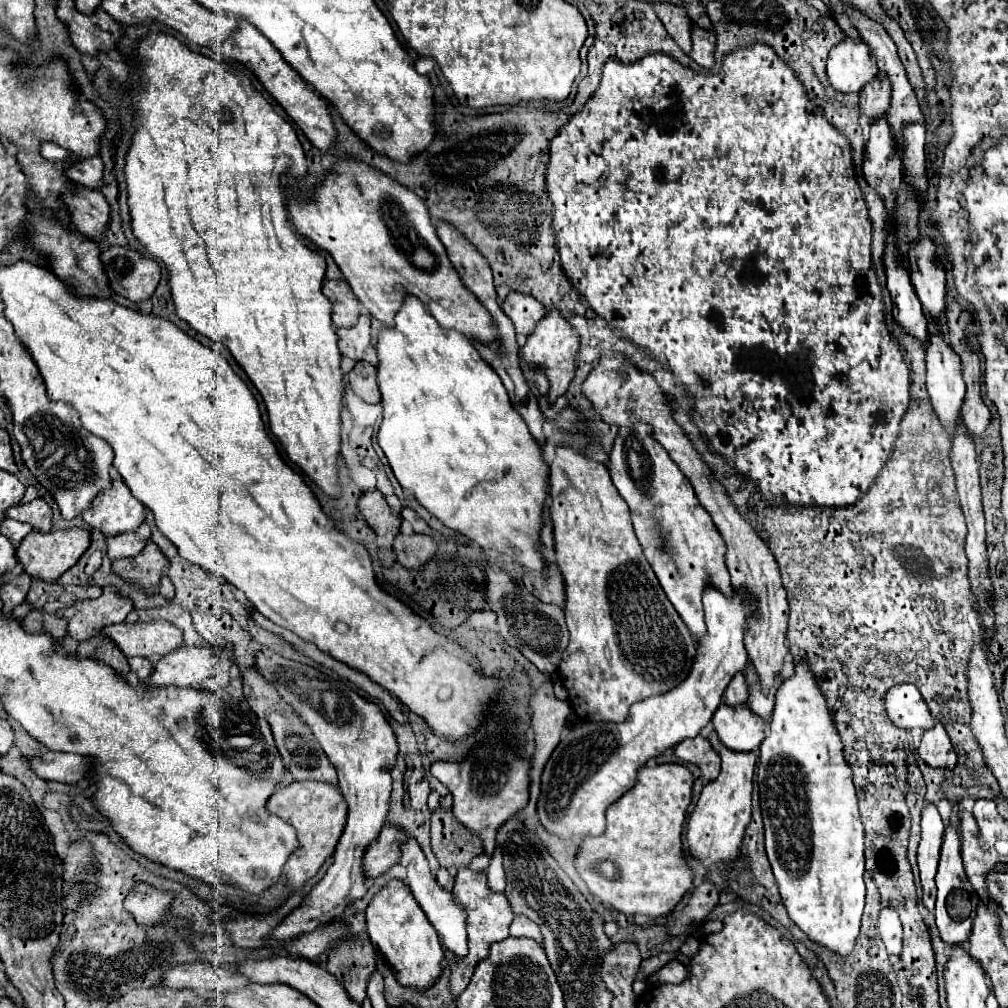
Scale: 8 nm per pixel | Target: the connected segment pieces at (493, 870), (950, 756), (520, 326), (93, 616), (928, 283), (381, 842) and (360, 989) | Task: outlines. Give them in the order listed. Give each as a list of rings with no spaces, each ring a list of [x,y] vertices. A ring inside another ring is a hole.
[[[495,848],[495,854],[493,854],[493,858],[491,858],[491,864],[489,864],[489,868],[485,870],[485,874],[487,874],[487,884],[489,884],[489,890],[493,890],[493,892],[505,892],[505,886],[507,886],[507,880],[505,880],[505,870],[503,870],[503,866],[501,866],[501,850],[499,848]]]
[[[935,722],[935,726],[931,730],[923,732],[917,754],[925,764],[929,764],[933,768],[953,770],[957,764],[957,756],[953,752],[951,740],[939,722]]]
[[[511,292],[503,302],[503,312],[513,320],[517,334],[533,334],[537,322],[545,316],[545,308],[531,296],[521,292]]]
[[[107,586],[99,598],[75,602],[71,608],[63,610],[63,618],[67,620],[67,634],[81,642],[93,638],[109,624],[123,622],[131,610],[133,604],[117,596],[117,592]]]
[[[919,238],[917,246],[909,250],[911,284],[923,304],[925,314],[933,324],[941,324],[945,316],[945,272],[933,262],[935,246],[929,238]]]
[[[395,826],[383,827],[379,838],[369,844],[363,856],[363,874],[365,878],[377,878],[387,872],[393,864],[399,862],[399,844],[403,842],[403,832]]]
[[[355,934],[353,940],[345,940],[329,952],[325,970],[333,974],[349,998],[361,1006],[367,996],[367,982],[375,970],[375,950],[369,940]]]

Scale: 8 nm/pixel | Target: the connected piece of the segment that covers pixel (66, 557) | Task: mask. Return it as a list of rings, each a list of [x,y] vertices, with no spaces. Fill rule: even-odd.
[[[81,528],[53,530],[53,532],[47,532],[47,534],[29,532],[21,540],[15,556],[23,564],[23,570],[31,578],[37,578],[37,580],[43,580],[43,582],[55,582],[63,572],[67,572],[83,556],[83,552],[87,548],[89,548],[89,532],[81,530]]]

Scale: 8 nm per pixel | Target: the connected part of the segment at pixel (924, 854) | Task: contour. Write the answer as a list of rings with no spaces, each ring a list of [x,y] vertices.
[[[933,804],[923,808],[921,814],[921,842],[917,850],[917,862],[923,884],[923,904],[929,912],[935,910],[935,870],[939,866],[939,850],[943,844],[943,820]]]

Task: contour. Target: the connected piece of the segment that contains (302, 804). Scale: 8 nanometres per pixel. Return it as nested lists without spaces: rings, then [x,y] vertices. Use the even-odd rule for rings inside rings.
[[[309,780],[309,782],[293,782],[291,786],[281,788],[275,796],[269,798],[267,812],[289,822],[299,834],[299,848],[289,856],[285,870],[283,870],[287,876],[287,888],[291,892],[299,892],[305,888],[307,880],[319,872],[325,858],[329,858],[333,854],[333,850],[341,838],[343,826],[345,826],[347,804],[345,804],[339,788],[325,784],[325,782]]]

